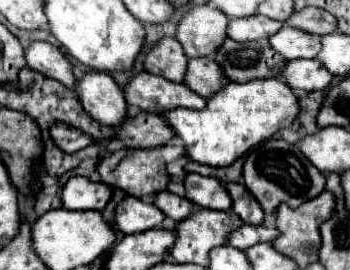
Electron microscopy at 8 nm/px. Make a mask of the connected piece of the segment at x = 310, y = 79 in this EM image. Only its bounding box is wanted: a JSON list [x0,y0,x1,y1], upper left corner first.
[283,60,333,94]

